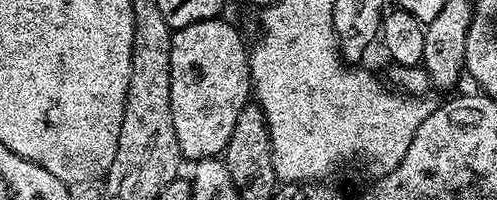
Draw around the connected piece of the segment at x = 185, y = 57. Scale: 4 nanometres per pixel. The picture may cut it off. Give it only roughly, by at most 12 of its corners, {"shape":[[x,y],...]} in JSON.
{"shape":[[219,17],[171,35],[184,158],[219,157],[249,104],[248,42]]}

